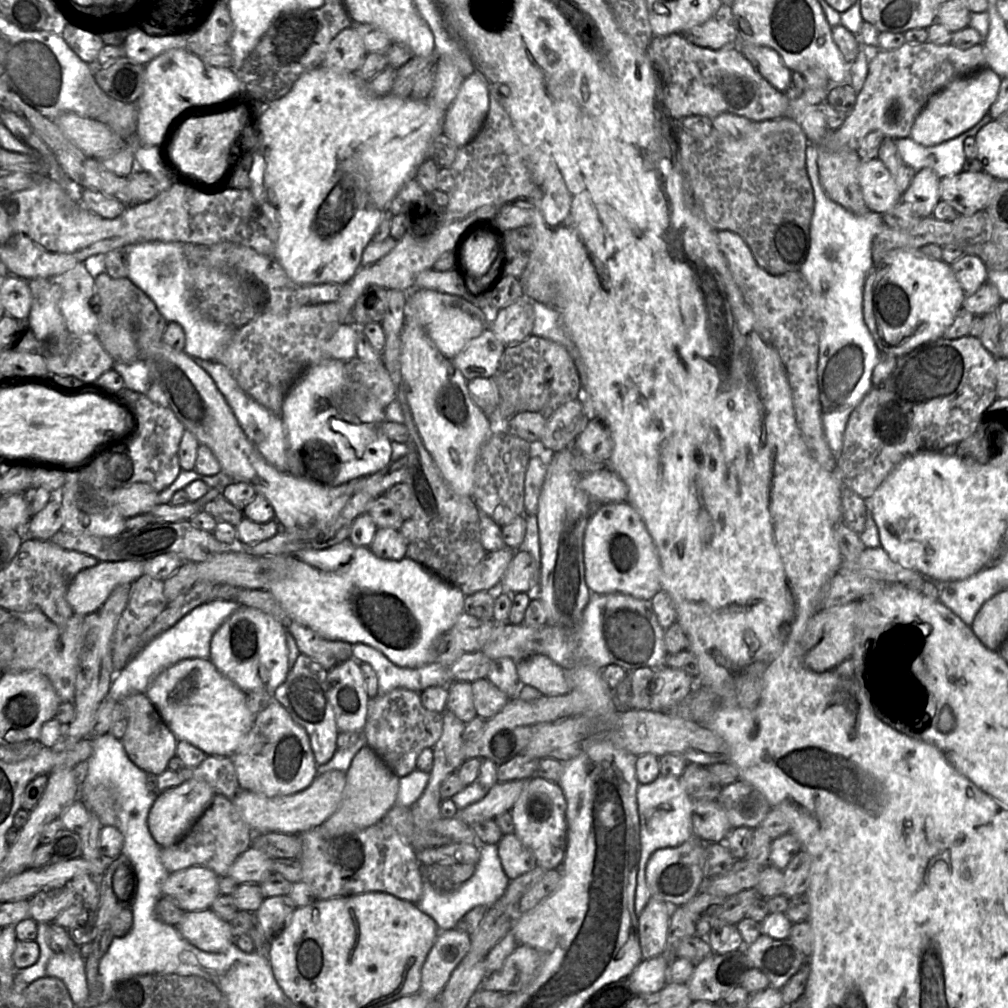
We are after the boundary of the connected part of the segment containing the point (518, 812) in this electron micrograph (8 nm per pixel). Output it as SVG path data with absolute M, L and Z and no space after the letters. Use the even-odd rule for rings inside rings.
M537 775L528 780L518 800L510 810L515 834L536 857L545 870L559 869L567 846L567 802L558 783Z

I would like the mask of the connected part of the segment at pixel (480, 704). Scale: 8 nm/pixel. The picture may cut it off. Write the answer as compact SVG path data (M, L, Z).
M487 677L472 682L472 693L477 716L485 720L495 716L511 700Z

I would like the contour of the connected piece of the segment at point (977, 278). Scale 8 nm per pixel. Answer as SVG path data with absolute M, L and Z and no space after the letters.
M964 254L951 264L951 268L966 296L974 294L987 282L989 268L975 254Z

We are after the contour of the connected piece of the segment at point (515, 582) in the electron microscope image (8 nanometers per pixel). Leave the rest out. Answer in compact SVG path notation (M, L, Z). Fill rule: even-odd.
M517 549L498 587L510 594L532 593L539 583L539 565L528 552Z

